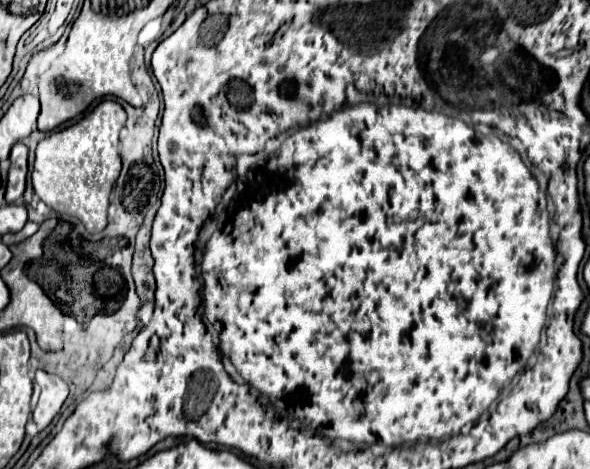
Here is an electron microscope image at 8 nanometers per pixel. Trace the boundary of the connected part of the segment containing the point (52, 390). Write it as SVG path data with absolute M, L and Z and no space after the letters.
M36 375L36 383L40 385L40 399L34 407L32 419L36 421L38 429L46 429L50 421L58 415L62 403L68 397L68 385L58 375Z

